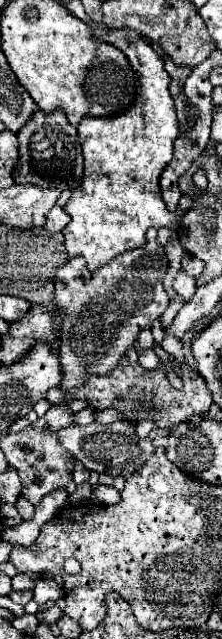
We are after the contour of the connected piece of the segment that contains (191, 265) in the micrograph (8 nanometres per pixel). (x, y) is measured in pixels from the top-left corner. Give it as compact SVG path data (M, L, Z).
M184 254L182 258L182 268L190 274L190 276L200 276L204 270L204 262L200 258L194 258L192 254Z

